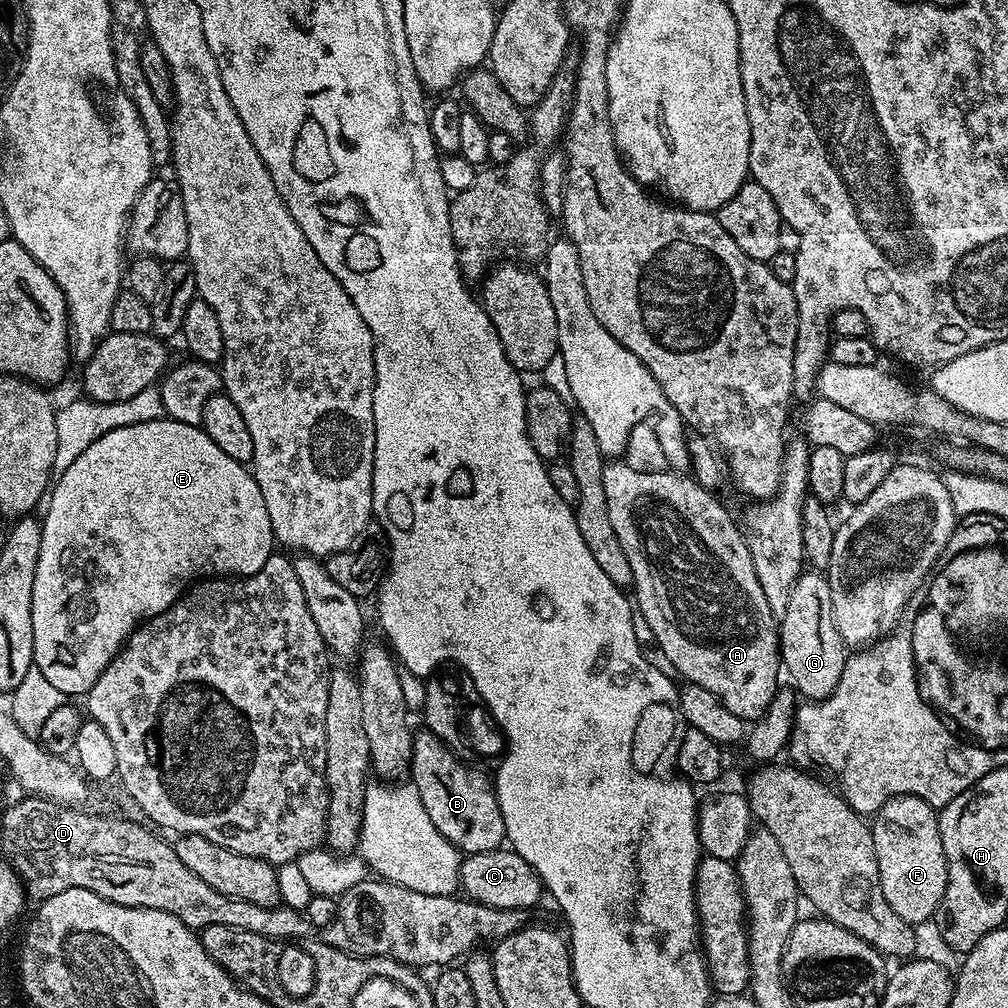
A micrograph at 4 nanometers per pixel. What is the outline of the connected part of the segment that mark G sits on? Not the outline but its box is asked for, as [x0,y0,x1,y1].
[779,570,846,702]

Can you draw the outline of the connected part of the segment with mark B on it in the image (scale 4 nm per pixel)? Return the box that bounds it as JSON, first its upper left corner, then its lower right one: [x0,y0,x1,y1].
[410,731,506,853]

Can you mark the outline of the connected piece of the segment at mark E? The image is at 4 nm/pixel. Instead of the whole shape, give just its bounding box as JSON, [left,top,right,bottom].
[32,418,274,698]

